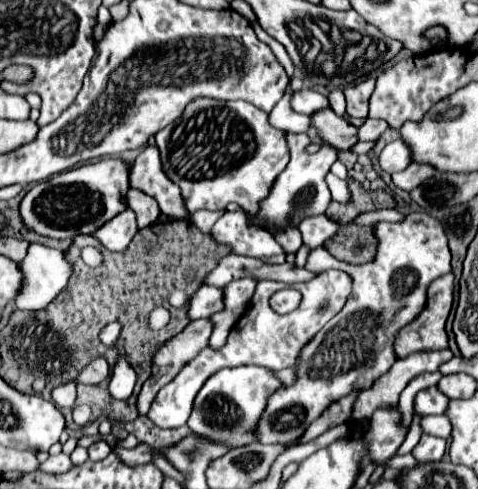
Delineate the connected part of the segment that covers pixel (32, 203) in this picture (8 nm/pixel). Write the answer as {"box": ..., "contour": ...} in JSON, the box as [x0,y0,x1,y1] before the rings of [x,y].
{"box":[18,160,128,240],"contour":[[[100,160],[32,186],[32,190],[22,198],[18,210],[30,232],[56,240],[68,240],[78,234],[94,234],[98,226],[122,212],[126,208],[122,198],[128,188],[128,164],[122,160]]]}

